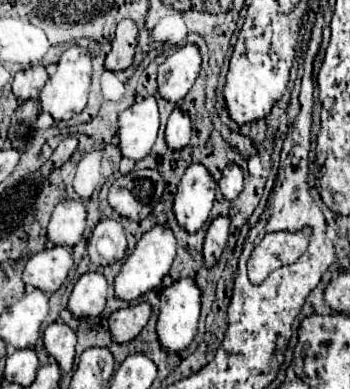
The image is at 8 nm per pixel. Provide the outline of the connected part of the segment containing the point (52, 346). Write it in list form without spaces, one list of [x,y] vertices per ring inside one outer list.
[[[56,321],[46,327],[44,331],[44,347],[54,357],[64,373],[68,373],[74,365],[74,347],[76,347],[76,333],[62,321]]]

